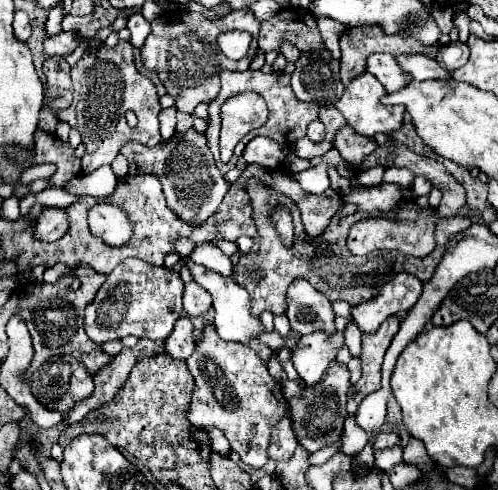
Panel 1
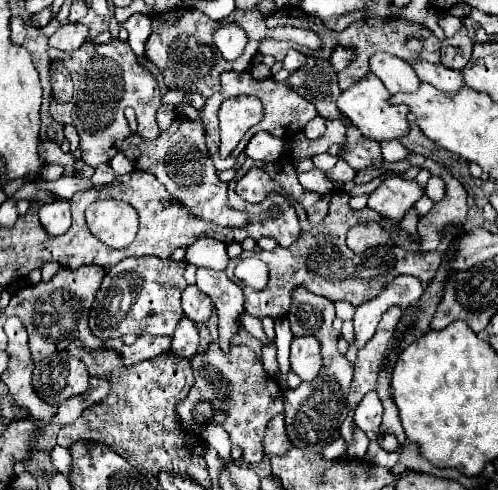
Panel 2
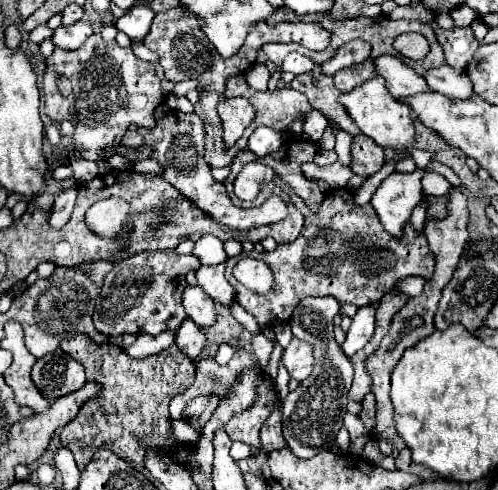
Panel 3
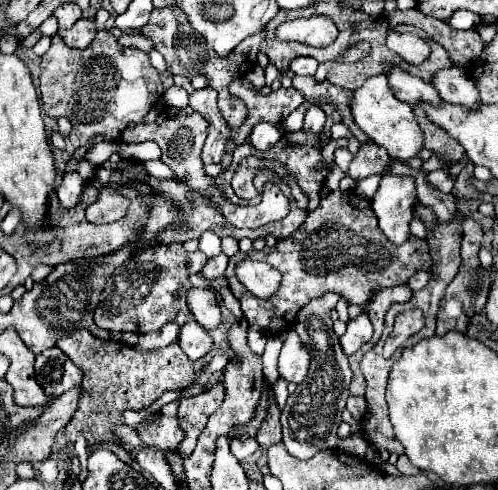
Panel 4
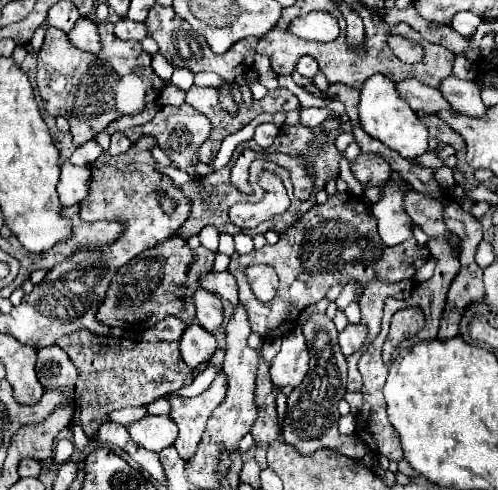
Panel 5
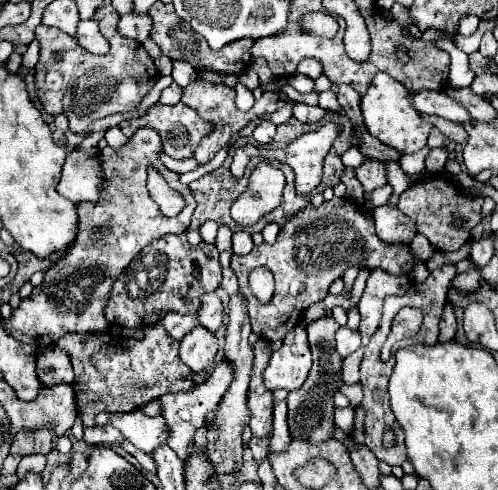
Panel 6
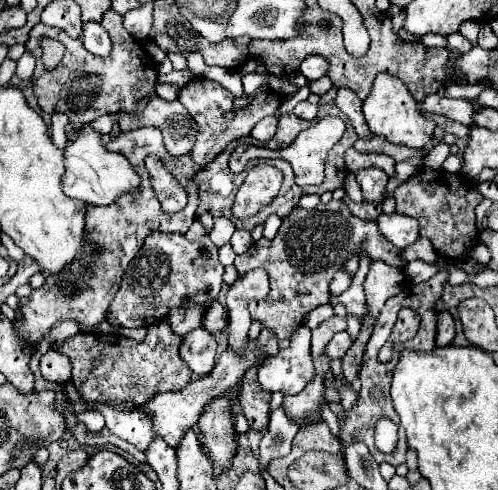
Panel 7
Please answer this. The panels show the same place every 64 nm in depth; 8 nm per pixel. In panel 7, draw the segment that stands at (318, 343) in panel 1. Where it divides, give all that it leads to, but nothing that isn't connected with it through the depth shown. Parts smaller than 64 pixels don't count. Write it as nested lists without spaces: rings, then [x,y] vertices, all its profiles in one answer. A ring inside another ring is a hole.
[[[300,326],[292,344],[280,350],[278,356],[266,358],[258,366],[258,382],[268,392],[298,394],[314,378],[314,362],[310,356],[312,330]]]

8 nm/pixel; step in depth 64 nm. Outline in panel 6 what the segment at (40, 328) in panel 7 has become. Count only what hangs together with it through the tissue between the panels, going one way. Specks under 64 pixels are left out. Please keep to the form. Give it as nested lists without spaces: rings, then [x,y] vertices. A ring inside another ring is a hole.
[[[152,128],[136,130],[134,136],[128,138],[128,142],[120,148],[106,146],[102,150],[100,156],[104,164],[108,164],[108,176],[112,176],[112,184],[108,184],[108,196],[98,204],[82,202],[78,206],[80,224],[72,252],[68,252],[64,260],[56,262],[44,274],[44,282],[34,288],[26,300],[20,302],[12,318],[4,320],[4,326],[16,340],[40,348],[54,344],[66,332],[104,332],[108,328],[104,308],[120,272],[154,238],[186,232],[196,208],[194,194],[187,192],[190,191],[188,186],[179,181],[176,172],[163,165],[158,154],[162,154],[162,140],[160,134],[156,134]],[[146,166],[156,168],[170,186],[184,196],[186,208],[178,216],[166,218],[158,204],[150,198],[146,188]]]

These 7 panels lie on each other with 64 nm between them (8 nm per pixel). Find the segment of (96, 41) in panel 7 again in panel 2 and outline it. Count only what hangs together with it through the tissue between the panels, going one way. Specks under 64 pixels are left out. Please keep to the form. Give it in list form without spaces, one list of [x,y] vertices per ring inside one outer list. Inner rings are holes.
[[[64,24],[60,26],[50,38],[48,38],[48,46],[56,48],[56,50],[64,50],[64,52],[74,52],[76,48],[80,48],[88,38],[88,26],[86,24]]]

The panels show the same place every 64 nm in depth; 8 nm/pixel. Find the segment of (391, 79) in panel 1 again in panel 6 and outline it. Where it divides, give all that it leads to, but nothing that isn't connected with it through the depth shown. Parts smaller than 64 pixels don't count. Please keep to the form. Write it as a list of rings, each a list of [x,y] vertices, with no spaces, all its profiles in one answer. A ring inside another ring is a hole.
[[[444,90],[420,92],[420,94],[414,94],[412,98],[414,98],[416,110],[422,114],[442,116],[442,118],[448,118],[448,120],[460,122],[460,124],[466,124],[470,120],[468,110],[462,104],[458,104],[456,100],[452,100]]]

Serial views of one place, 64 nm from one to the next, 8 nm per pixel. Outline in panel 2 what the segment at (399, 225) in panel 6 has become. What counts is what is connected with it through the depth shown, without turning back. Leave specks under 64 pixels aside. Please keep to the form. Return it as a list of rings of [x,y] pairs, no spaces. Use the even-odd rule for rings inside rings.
[[[390,176],[370,194],[368,208],[376,210],[382,218],[398,224],[416,204],[416,200],[422,198],[422,194],[424,190],[414,178],[408,180],[402,176]]]

